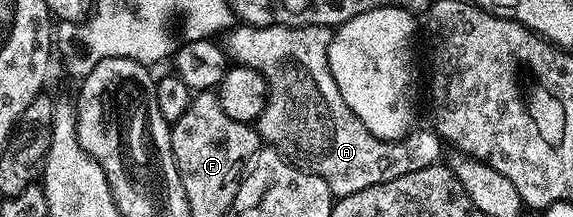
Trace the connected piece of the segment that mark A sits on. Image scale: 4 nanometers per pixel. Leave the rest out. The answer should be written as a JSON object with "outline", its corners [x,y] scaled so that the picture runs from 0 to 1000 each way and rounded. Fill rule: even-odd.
{"outline":[[[419,106],[394,157],[393,235],[401,276],[410,300],[449,327],[466,387],[466,488],[449,562],[454,636],[522,774],[564,816],[567,843],[574,843],[574,880],[585,917],[616,899],[616,880],[637,880],[637,862],[651,862],[658,843],[679,843],[679,825],[693,825],[714,788],[735,788],[735,770],[761,756],[768,737],[766,700],[777,687],[777,668],[766,618],[750,590],[726,590],[702,650],[667,650],[646,613],[637,567],[616,530],[616,512],[609,512],[574,327],[571,221],[579,166],[576,129],[555,115],[442,124]]]}

